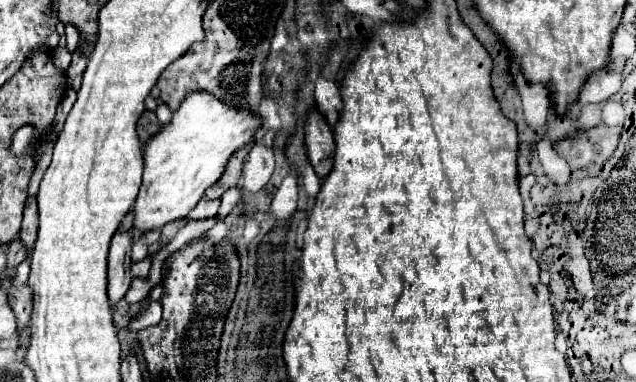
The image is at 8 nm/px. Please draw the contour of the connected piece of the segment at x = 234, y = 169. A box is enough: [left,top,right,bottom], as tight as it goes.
[205,141,253,199]

